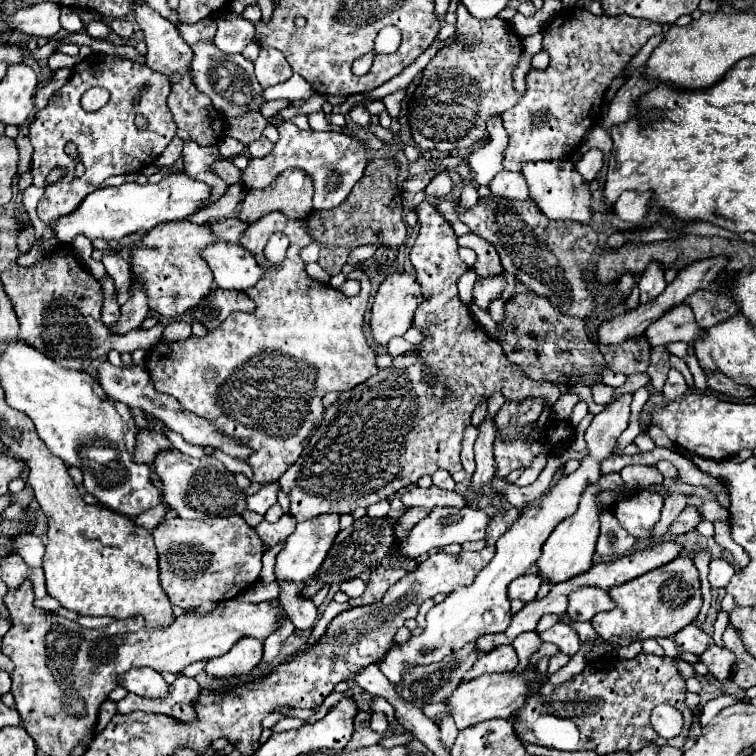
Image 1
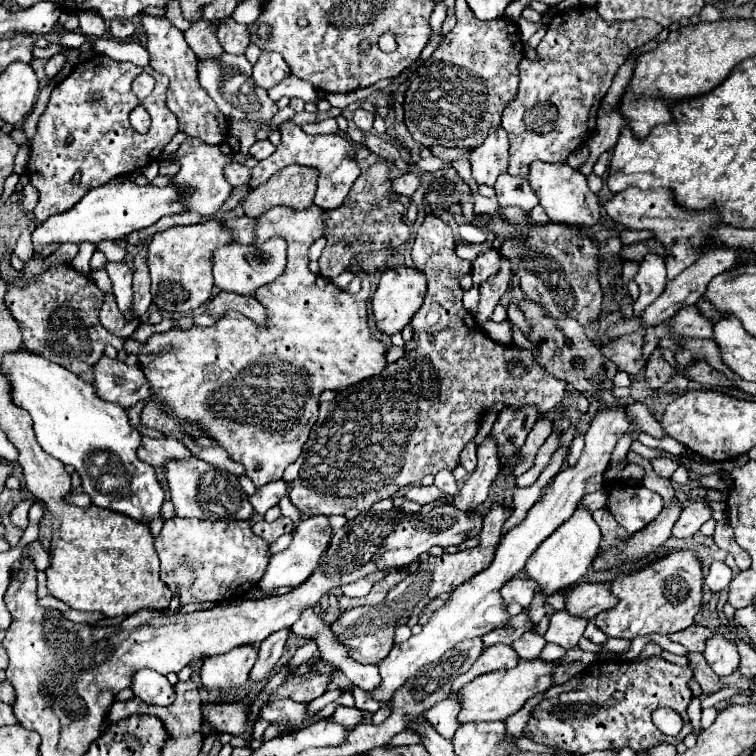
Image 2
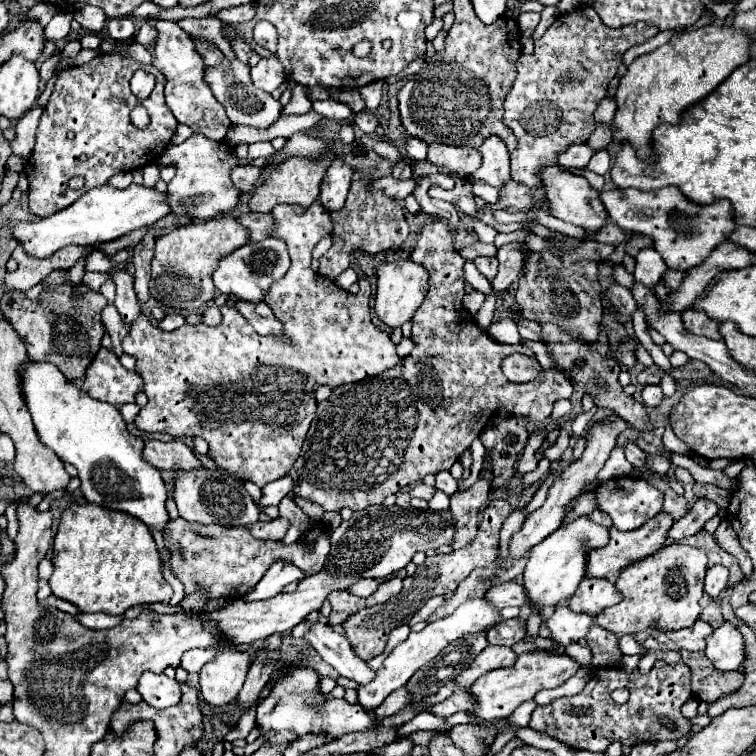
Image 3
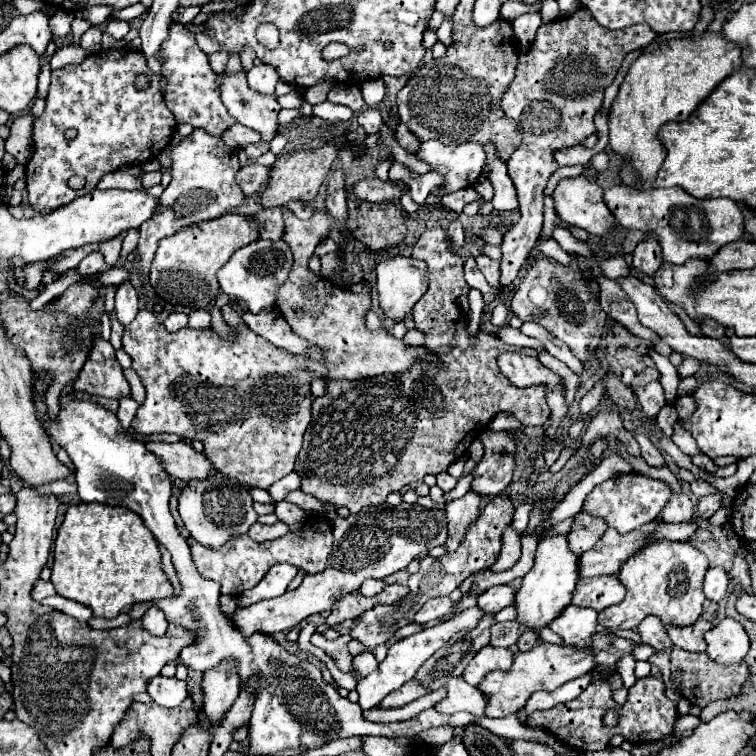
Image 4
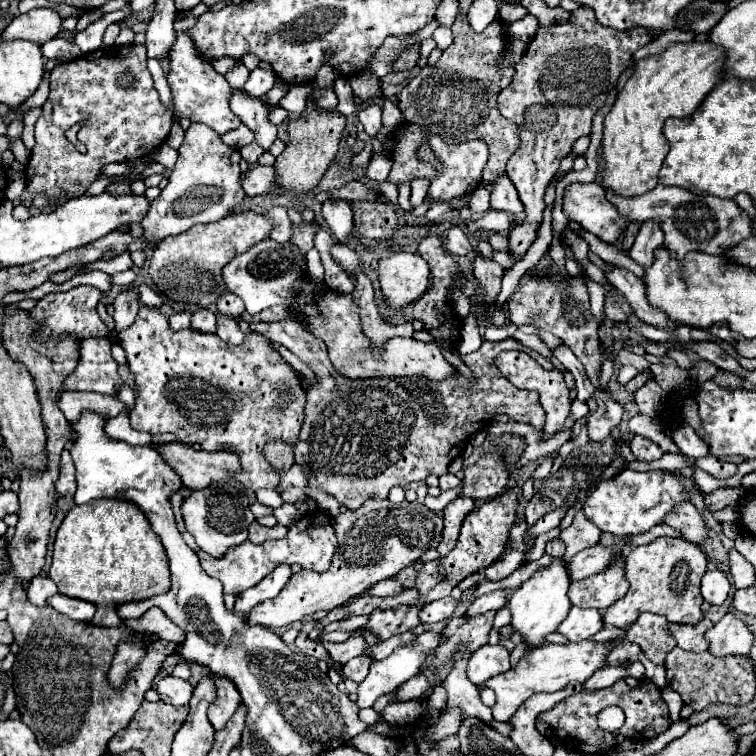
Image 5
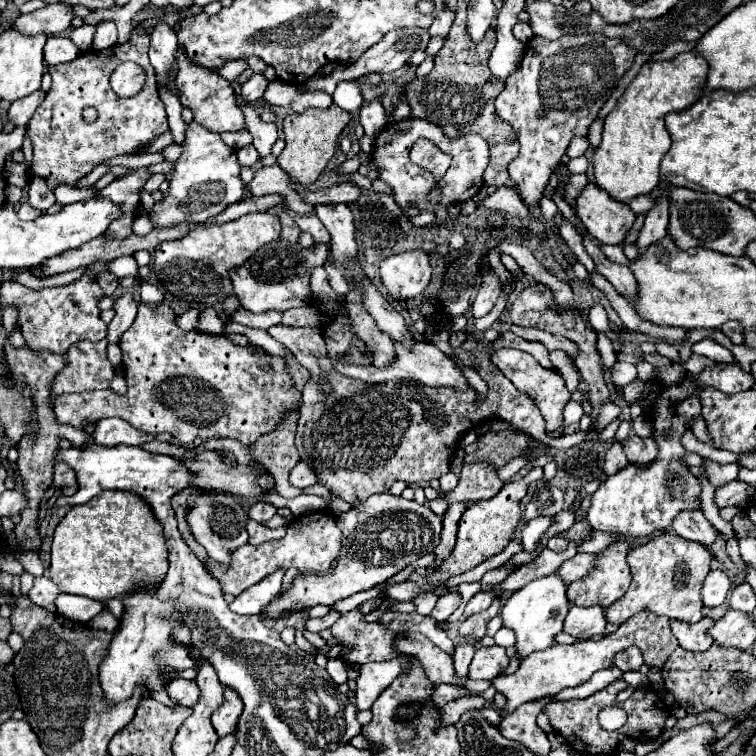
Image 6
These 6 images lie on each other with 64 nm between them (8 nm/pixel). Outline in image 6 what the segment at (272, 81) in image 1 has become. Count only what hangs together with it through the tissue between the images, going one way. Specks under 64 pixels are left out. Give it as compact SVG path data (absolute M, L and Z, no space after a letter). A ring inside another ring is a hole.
M254 72L250 76L250 80L246 84L242 84L242 92L240 92L242 94L242 100L244 102L258 102L262 98L268 82L270 80L262 72Z

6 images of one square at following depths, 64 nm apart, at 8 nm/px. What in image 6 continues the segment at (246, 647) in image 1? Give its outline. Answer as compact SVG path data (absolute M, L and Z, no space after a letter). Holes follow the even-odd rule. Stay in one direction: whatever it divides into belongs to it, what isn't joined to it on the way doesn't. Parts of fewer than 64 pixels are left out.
M224 688L224 704L212 712L212 726L218 736L226 736L236 728L236 722L242 712L242 700L232 692L232 688Z

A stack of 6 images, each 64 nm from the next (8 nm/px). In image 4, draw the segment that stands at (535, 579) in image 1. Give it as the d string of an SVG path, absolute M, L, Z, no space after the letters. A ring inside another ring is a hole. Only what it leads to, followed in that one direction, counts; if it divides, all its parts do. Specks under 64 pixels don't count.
M504 584L504 586L494 586L486 590L478 598L478 606L488 614L496 614L506 606L512 606L514 600L516 600L516 588L512 588L510 584Z

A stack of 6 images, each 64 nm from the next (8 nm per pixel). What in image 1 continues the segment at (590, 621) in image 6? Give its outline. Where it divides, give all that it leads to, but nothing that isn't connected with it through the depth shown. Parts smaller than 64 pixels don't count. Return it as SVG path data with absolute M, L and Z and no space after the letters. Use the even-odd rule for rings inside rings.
M558 622L556 626L544 630L538 634L542 642L550 642L550 644L556 644L556 648L562 652L562 654L568 654L568 656L574 656L578 650L580 650L580 638L578 634L568 626L568 624L562 624Z

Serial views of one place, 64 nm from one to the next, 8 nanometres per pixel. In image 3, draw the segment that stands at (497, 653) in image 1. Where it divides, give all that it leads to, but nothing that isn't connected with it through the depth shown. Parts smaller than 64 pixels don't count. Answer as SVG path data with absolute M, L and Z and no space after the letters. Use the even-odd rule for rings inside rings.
M486 646L474 660L472 664L460 672L454 680L444 684L438 690L436 696L430 696L426 702L426 708L430 708L436 702L442 702L444 698L448 698L450 694L454 694L456 688L470 688L474 684L476 678L480 678L482 674L496 670L496 668L510 668L516 662L516 654L512 648L508 646Z

